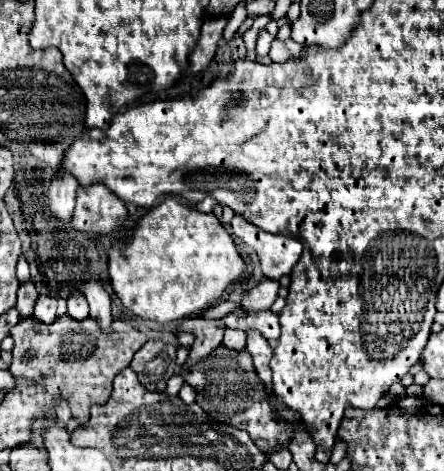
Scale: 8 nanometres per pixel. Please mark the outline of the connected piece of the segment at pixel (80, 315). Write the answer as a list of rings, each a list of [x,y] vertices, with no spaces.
[[[75,295],[75,297],[69,297],[67,299],[67,313],[73,317],[73,319],[85,319],[89,317],[89,305],[87,305],[87,299],[83,295]]]

